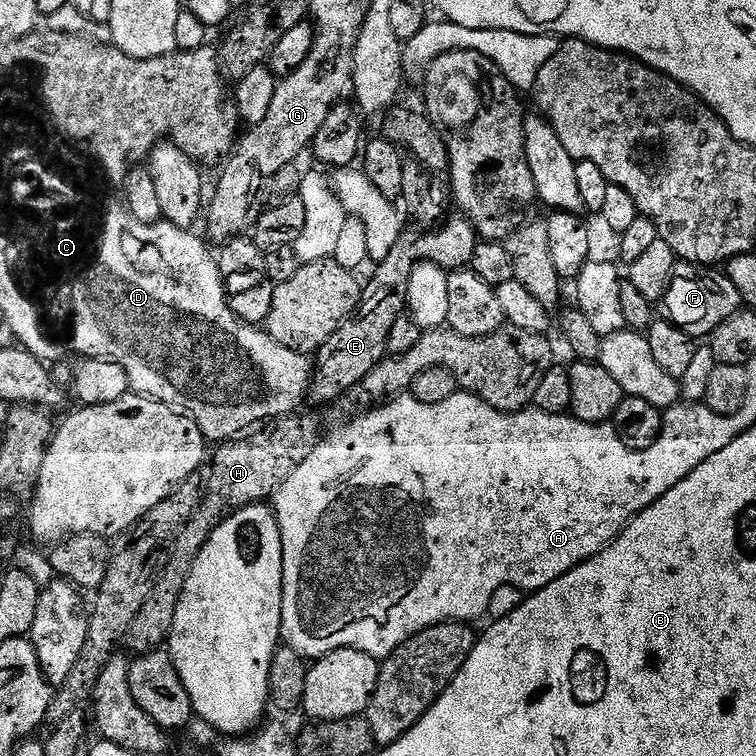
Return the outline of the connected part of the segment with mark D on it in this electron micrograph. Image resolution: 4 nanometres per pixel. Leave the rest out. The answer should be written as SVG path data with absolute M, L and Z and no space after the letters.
M128 209L110 210L111 220L108 221L107 235L104 241L104 262L91 270L78 275L79 285L75 289L75 307L77 319L76 342L72 352L80 358L106 358L110 362L118 362L122 370L126 370L126 378L130 378L130 389L137 396L148 396L159 404L167 404L169 408L177 409L185 414L190 414L192 419L202 430L205 441L227 442L241 434L247 433L253 426L263 425L269 420L276 420L280 416L291 416L296 408L309 395L312 387L312 373L314 364L305 353L295 352L282 342L274 342L274 338L267 331L261 330L255 324L248 324L240 320L230 310L228 295L224 292L224 283L220 277L220 266L214 252L207 248L209 245L203 239L195 236L195 231L179 228L167 222L147 224L138 222L128 213Z

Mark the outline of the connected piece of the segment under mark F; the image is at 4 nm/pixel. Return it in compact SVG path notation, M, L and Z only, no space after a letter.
M677 262L672 271L668 288L664 292L662 307L666 311L666 319L678 326L693 338L707 338L723 320L741 311L742 301L734 282L723 271L712 266Z

